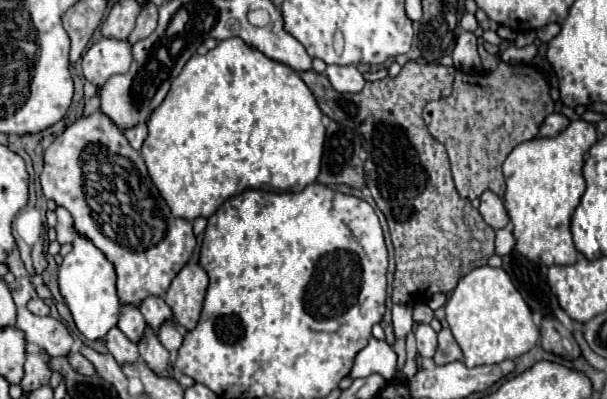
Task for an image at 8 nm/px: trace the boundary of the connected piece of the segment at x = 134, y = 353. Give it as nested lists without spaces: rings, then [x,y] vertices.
[[[114,327],[108,335],[106,335],[106,347],[110,351],[110,355],[116,359],[116,363],[122,367],[126,363],[132,361],[140,361],[140,353],[138,347],[118,329]]]

